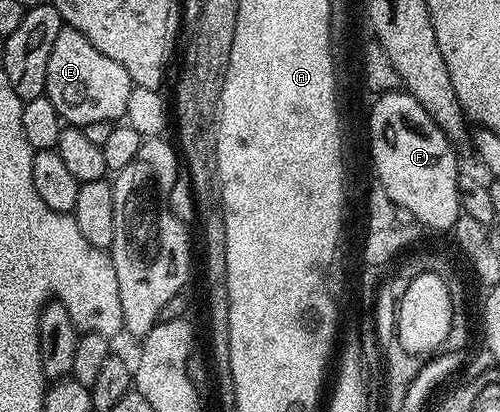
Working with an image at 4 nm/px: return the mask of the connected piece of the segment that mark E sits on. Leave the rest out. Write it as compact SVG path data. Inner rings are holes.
M63 26L48 57L45 96L52 101L52 105L56 105L59 115L67 124L85 129L96 121L114 123L121 120L128 109L128 93L131 86L128 69L124 69L124 65L116 65L112 57L104 57L104 53L100 53L100 49L96 49L96 45L92 45L92 41L88 41L76 29Z

